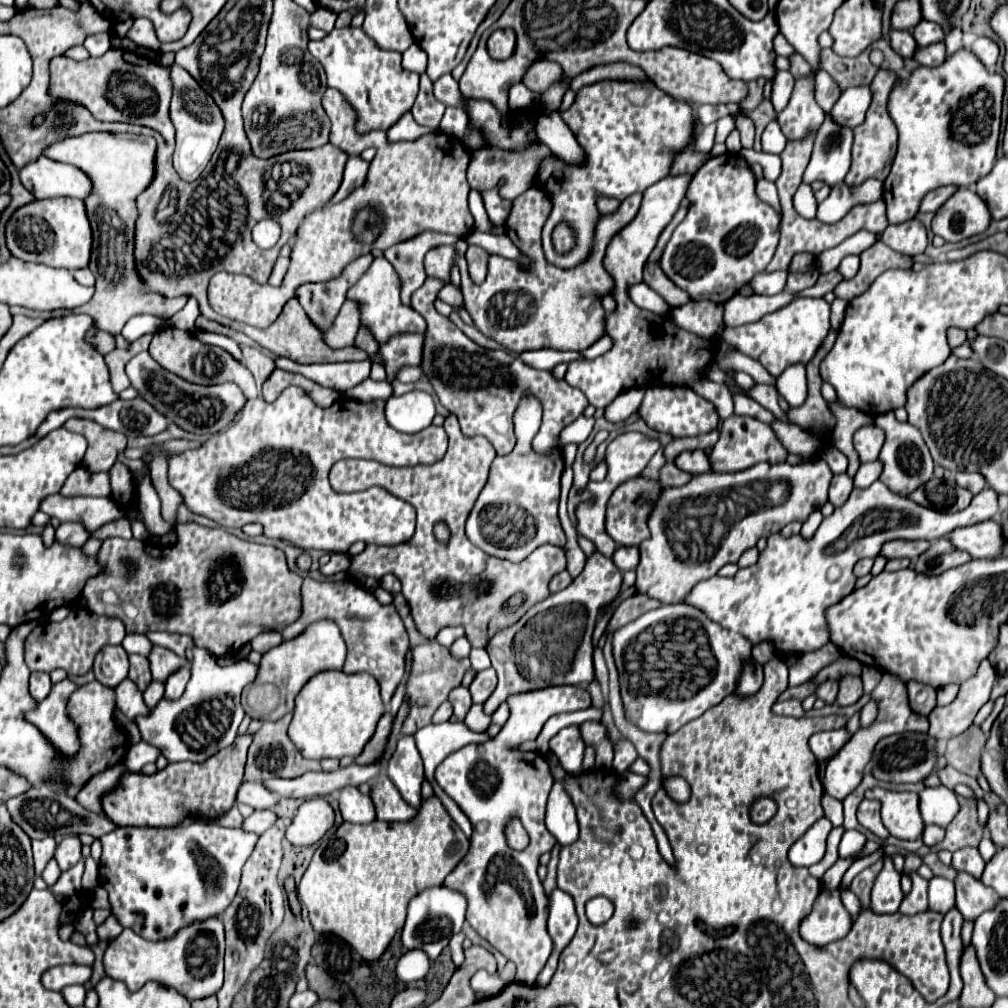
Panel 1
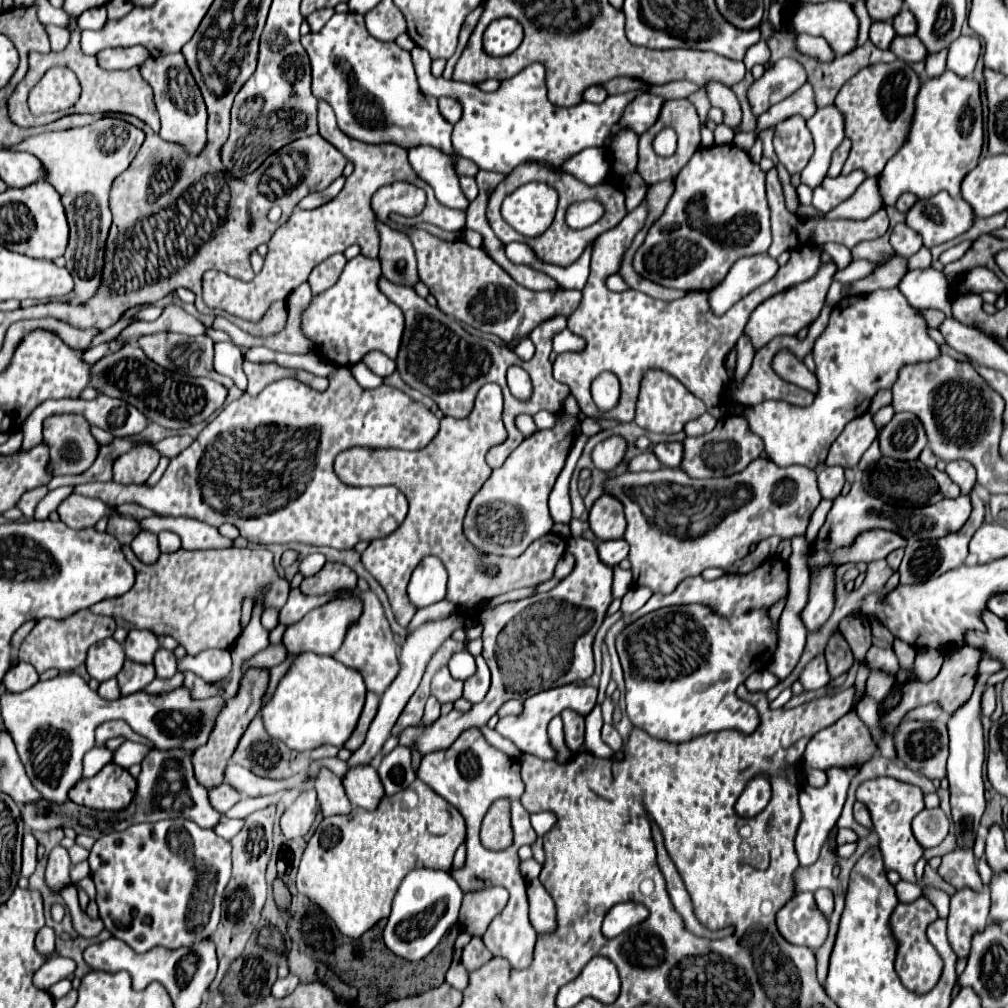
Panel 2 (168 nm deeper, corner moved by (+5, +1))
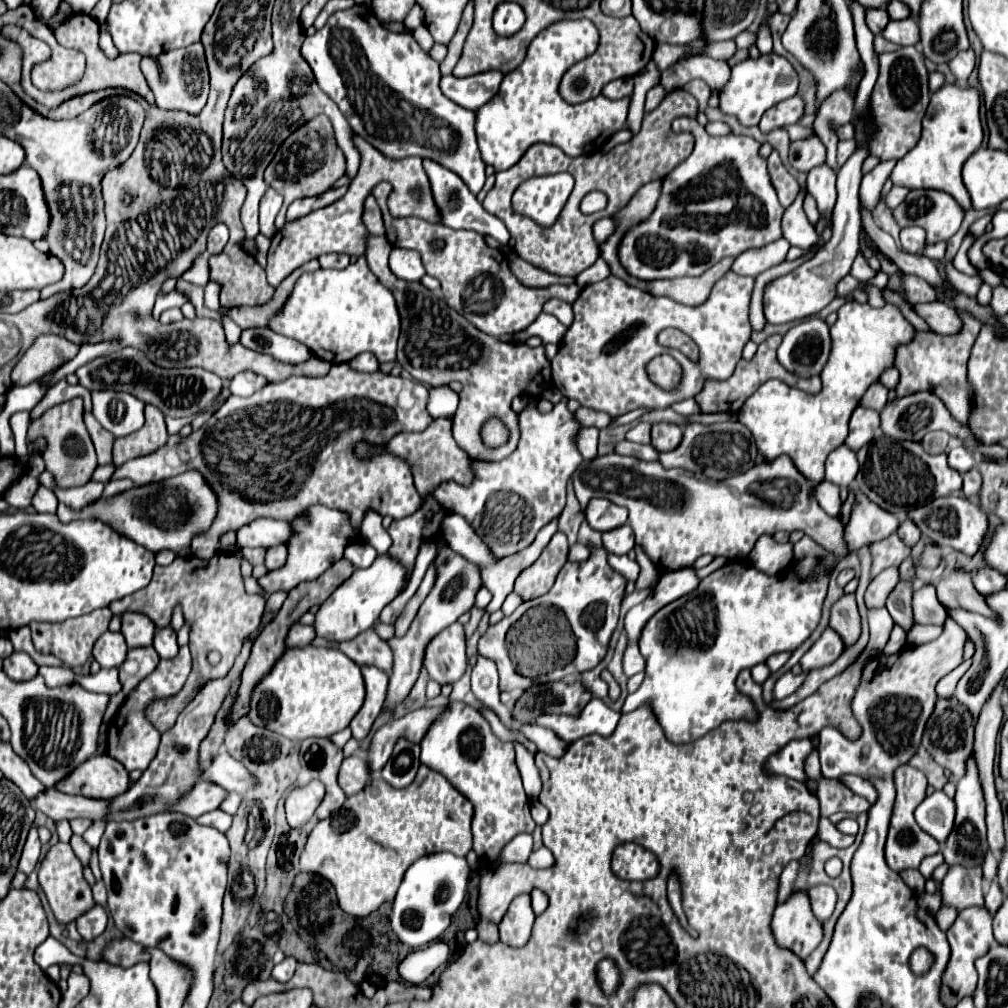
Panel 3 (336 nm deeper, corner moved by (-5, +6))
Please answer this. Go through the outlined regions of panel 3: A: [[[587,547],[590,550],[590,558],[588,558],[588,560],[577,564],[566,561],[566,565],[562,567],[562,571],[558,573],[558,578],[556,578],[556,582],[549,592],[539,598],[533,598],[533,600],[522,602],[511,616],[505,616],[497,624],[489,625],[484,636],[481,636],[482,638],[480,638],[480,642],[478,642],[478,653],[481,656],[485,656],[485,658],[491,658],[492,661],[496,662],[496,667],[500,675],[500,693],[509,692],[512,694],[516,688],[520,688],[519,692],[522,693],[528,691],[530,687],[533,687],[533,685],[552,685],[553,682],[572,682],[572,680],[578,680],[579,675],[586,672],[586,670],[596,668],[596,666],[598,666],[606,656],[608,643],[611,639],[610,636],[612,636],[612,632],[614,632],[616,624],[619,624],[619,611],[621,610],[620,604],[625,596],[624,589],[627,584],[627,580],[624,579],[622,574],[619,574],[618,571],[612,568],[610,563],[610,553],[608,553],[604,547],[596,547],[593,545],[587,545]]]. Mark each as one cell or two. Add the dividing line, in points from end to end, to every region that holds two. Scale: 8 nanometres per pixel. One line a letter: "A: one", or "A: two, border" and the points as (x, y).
A: one

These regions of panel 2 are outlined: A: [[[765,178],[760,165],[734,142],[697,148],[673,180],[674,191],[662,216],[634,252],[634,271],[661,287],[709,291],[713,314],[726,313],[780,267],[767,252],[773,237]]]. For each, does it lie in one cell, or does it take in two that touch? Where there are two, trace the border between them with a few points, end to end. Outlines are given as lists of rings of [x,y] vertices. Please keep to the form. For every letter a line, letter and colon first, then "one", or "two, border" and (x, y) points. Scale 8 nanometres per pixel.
A: two, border (766, 252), (741, 256), (728, 269), (719, 283), (708, 290)

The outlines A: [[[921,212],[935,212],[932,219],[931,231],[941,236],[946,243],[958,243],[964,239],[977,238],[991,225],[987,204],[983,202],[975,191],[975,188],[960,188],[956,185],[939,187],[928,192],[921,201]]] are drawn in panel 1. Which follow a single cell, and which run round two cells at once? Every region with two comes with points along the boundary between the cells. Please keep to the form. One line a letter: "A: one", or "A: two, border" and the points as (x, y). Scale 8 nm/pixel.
A: two, border (958, 187), (936, 210), (936, 213)

